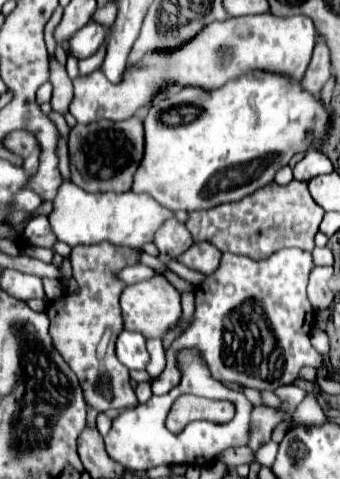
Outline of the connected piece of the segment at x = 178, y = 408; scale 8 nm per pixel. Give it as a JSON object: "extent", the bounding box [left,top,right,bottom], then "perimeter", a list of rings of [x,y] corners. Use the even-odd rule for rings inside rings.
{"extent":[166,395,235,433],"perimeter":[[[187,395],[183,401],[173,403],[166,419],[166,427],[171,433],[179,433],[191,421],[227,423],[233,417],[233,413],[235,407],[229,401],[209,401],[203,397]]]}

